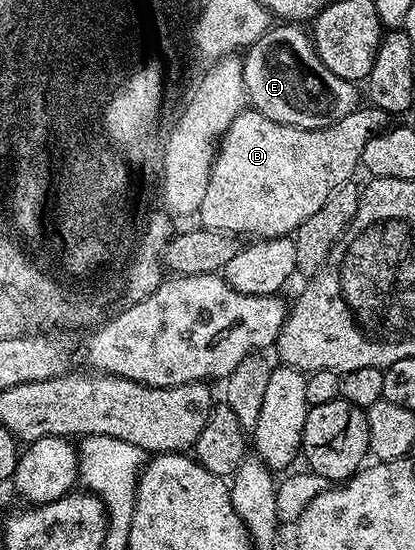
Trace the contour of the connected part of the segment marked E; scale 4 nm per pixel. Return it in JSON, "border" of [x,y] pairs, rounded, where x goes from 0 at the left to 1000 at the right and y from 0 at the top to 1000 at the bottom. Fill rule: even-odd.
{"border":[[[670,42],[653,49],[631,69],[617,71],[590,91],[581,105],[586,122],[586,155],[600,189],[665,224],[701,227],[716,235],[778,235],[865,196],[855,149],[819,144],[781,122],[771,100],[757,89],[749,62],[735,51],[708,42]]]}

